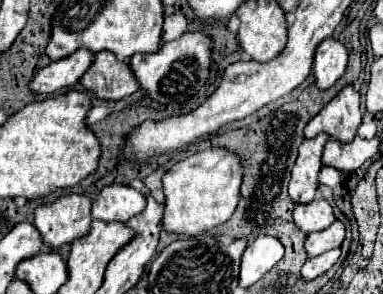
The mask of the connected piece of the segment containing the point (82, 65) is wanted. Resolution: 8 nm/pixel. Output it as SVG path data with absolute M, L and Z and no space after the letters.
M76 50L66 60L56 60L50 66L42 68L32 80L32 90L38 94L54 94L62 88L74 86L84 72L92 66L94 54L90 50Z

